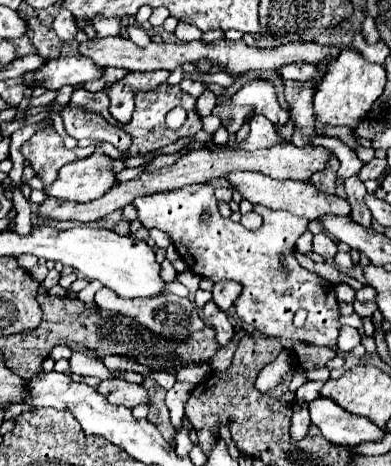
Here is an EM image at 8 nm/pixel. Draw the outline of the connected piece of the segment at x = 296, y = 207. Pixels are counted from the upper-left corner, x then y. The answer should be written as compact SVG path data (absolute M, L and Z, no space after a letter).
M231 171L223 179L229 181L229 185L241 193L243 199L247 199L253 205L263 205L269 209L285 209L293 215L305 217L309 221L319 221L321 215L341 215L347 217L351 213L351 207L347 199L341 199L337 195L325 195L321 193L311 181L279 181L269 175L257 175L257 173L243 173L243 171Z

